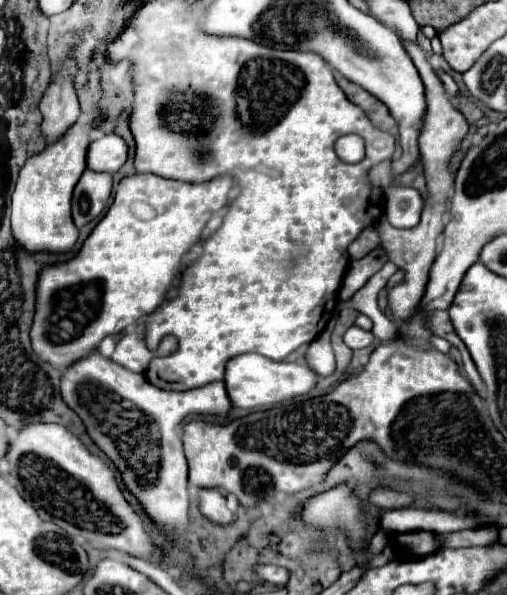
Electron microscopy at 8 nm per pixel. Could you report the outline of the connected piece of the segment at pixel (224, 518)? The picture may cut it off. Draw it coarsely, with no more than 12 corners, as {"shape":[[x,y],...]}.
{"shape":[[199,490],[199,508],[217,526],[231,526],[219,490]]}

